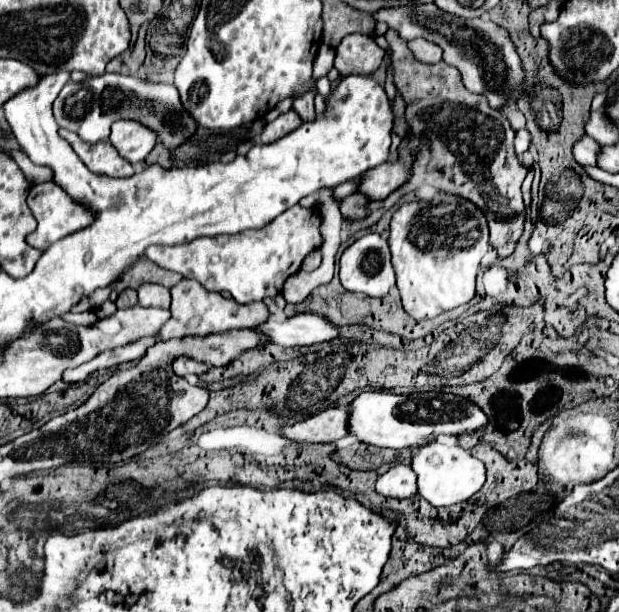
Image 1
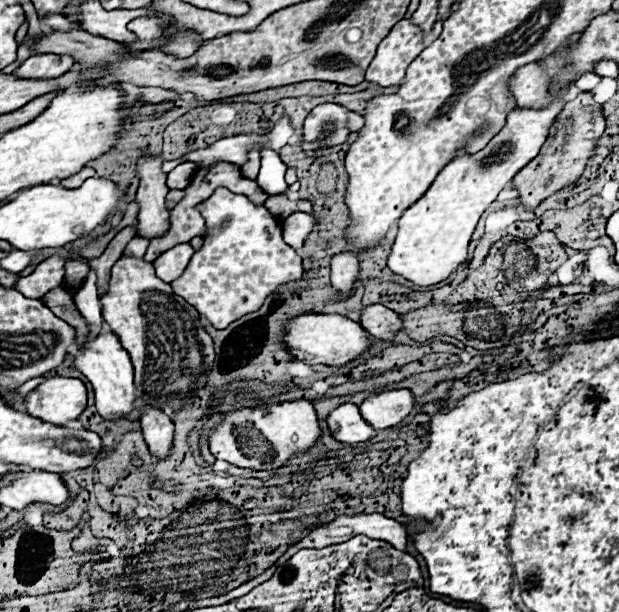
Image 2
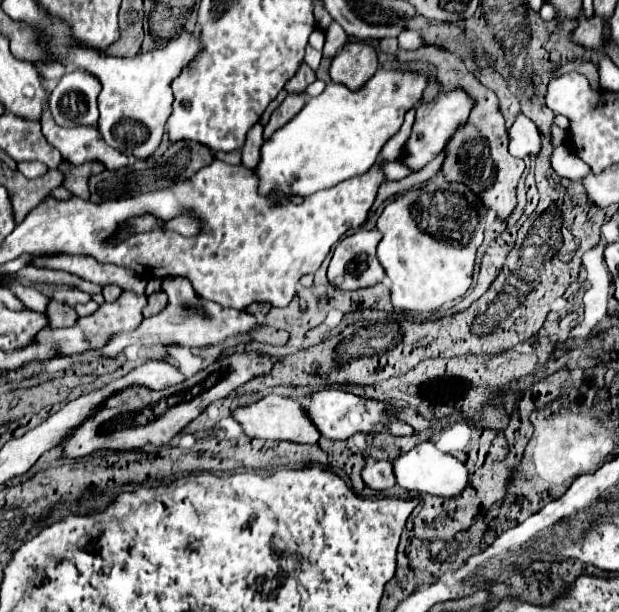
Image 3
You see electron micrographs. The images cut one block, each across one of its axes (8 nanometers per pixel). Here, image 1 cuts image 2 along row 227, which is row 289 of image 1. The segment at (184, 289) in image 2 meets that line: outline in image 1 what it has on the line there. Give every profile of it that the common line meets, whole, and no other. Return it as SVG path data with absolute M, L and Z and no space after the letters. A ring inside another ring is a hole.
M296 204L264 228L244 230L232 236L200 237L180 246L150 246L146 258L184 278L198 280L208 292L230 292L238 304L250 304L282 292L282 284L298 272L306 254L320 248L322 236L318 228L320 216L316 208Z

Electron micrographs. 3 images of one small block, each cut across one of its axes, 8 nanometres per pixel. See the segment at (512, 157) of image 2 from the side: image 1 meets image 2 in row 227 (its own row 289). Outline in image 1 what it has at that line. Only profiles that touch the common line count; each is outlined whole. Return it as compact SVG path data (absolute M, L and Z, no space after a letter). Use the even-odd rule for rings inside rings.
M456 196L452 202L440 204L404 204L392 216L388 242L402 306L412 318L436 318L446 310L468 304L476 296L476 274L490 244L486 218L470 200Z

